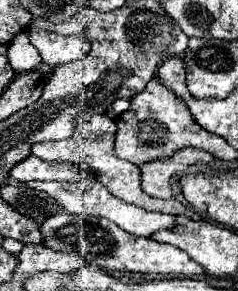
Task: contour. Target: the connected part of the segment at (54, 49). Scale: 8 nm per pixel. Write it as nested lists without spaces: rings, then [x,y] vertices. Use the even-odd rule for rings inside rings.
[[[29,27],[29,39],[37,47],[41,59],[51,65],[63,65],[77,61],[89,53],[89,39],[85,35],[57,35],[57,33],[47,33],[39,31],[35,27]]]

